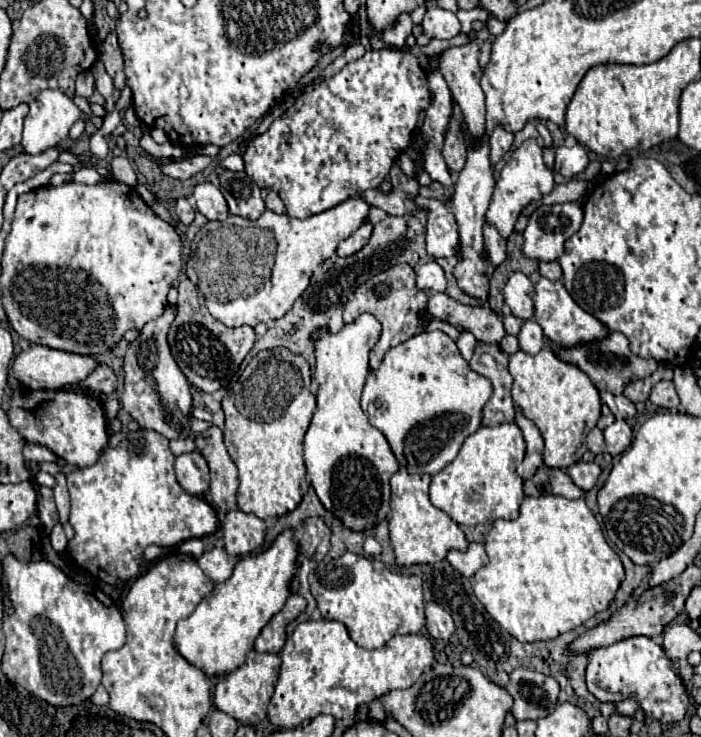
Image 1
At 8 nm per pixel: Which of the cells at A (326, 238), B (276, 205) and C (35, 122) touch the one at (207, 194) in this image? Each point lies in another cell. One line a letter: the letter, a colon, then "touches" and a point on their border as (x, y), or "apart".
A: touches (217, 219)
B: apart
C: apart

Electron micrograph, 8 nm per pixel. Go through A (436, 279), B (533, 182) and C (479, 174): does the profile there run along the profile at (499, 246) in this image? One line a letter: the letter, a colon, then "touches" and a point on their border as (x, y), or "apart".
A: apart
B: touches (496, 229)
C: touches (485, 247)

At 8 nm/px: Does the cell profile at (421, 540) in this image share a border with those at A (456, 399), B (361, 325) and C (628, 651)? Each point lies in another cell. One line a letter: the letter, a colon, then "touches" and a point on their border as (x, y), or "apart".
A: touches (414, 473)
B: touches (390, 493)
C: apart

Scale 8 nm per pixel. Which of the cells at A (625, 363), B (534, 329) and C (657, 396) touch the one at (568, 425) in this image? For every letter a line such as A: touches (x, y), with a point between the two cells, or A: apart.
A: touches (578, 367)
B: touches (532, 354)
C: apart

